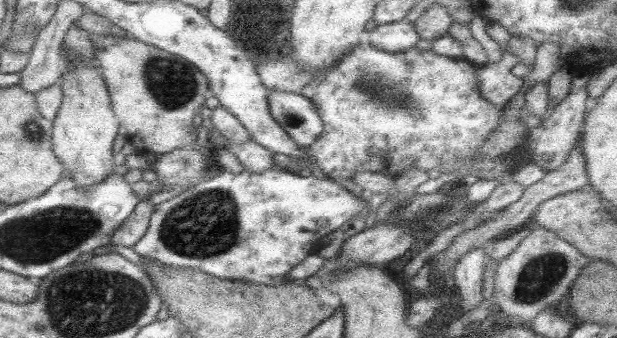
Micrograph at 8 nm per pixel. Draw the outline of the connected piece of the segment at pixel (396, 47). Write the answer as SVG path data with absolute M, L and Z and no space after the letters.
M405 18L391 24L376 25L368 34L370 45L389 53L407 53L408 48L415 47L418 40L413 24Z

